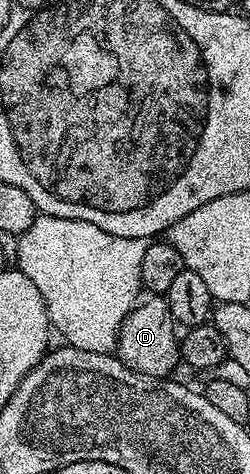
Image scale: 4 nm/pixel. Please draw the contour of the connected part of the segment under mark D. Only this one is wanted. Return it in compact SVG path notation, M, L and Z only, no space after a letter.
M149 297L146 299L136 304L123 321L116 337L115 355L123 365L133 370L135 374L165 379L174 374L172 372L181 361L177 323L172 318L166 298Z

